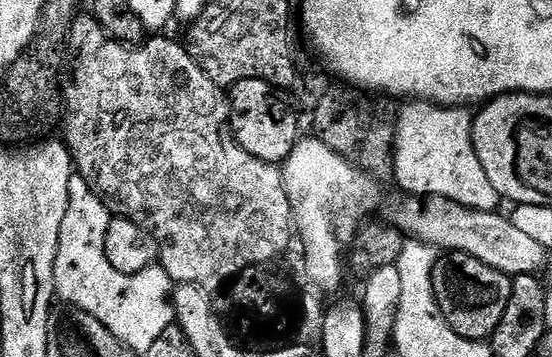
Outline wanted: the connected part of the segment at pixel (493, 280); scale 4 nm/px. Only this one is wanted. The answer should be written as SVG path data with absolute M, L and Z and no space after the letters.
M450 253L439 260L434 269L434 294L442 312L442 318L460 335L469 341L486 341L493 338L508 299L512 299L512 278L507 273L472 259L467 253Z

